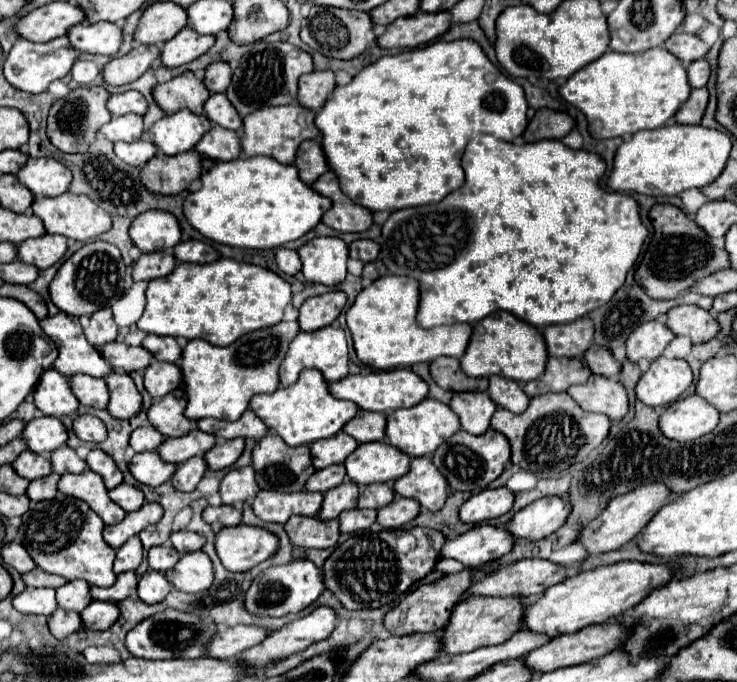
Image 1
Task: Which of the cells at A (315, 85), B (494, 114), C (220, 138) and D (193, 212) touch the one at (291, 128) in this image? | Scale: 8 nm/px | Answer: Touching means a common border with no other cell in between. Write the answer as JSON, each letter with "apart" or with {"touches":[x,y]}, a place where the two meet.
{"A":{"touches":[305,107]},"B":{"touches":[316,127]},"C":{"touches":[239,144]},"D":{"touches":[269,157]}}

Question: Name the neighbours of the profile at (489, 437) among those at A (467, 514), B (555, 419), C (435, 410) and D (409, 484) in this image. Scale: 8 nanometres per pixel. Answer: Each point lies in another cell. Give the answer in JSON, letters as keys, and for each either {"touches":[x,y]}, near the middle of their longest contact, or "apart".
{"A":{"touches":[480,491]},"B":{"touches":[507,441]},"C":{"touches":[443,442]},"D":{"touches":[440,473]}}

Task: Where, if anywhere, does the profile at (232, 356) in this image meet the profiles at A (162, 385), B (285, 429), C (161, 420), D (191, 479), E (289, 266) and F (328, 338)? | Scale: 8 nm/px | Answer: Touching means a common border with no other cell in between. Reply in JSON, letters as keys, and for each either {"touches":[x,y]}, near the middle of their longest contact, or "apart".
{"A":{"touches":[180,375]},"B":{"touches":[260,393]},"C":{"touches":[185,404]},"D":"apart","E":"apart","F":{"touches":[284,357]}}

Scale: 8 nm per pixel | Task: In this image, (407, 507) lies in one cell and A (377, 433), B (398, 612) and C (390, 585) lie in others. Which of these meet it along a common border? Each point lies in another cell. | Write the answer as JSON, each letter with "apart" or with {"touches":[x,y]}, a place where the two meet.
{"A":"apart","B":"apart","C":{"touches":[391,529]}}

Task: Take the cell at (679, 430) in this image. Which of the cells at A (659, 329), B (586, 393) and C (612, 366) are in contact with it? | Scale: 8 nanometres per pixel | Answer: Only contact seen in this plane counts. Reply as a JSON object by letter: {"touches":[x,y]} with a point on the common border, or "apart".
{"A":"apart","B":"apart","C":"apart"}

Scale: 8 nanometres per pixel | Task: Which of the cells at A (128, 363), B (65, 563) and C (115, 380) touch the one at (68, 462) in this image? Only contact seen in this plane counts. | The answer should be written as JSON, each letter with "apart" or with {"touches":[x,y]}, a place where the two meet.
{"A":"apart","B":"apart","C":"apart"}

